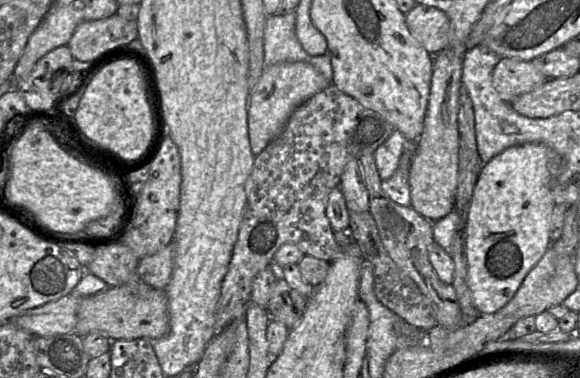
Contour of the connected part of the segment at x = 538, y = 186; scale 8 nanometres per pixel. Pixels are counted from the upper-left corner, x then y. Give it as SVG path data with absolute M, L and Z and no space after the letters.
M526 143L512 146L493 157L488 163L482 165L474 188L473 197L469 205L467 221L464 228L465 252L467 256L467 283L472 293L474 305L480 314L494 313L503 308L515 295L527 273L538 263L551 245L550 229L551 216L555 207L552 195L554 178L559 173L561 156L551 147L542 143Z

